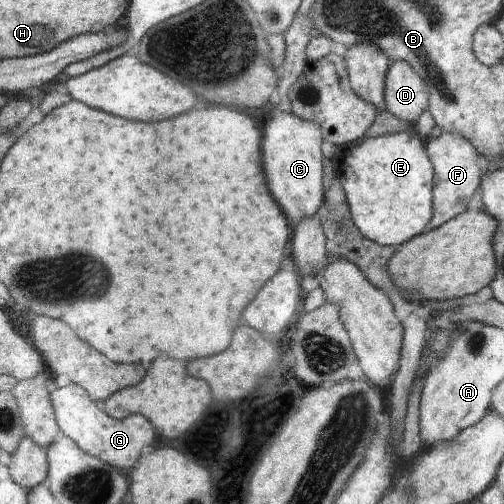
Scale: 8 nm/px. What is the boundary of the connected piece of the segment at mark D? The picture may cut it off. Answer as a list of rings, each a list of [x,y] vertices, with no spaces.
[[[394,60],[384,82],[384,108],[413,125],[429,108],[431,90],[424,78],[406,60]]]

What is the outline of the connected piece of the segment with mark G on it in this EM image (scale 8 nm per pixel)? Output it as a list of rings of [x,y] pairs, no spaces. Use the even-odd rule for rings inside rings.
[[[70,383],[63,388],[52,386],[50,397],[61,432],[76,441],[87,453],[106,461],[106,464],[114,465],[114,468],[121,468],[123,471],[132,468],[140,458],[142,448],[154,442],[155,426],[152,426],[144,415],[137,414],[125,419],[115,419],[79,384]]]

